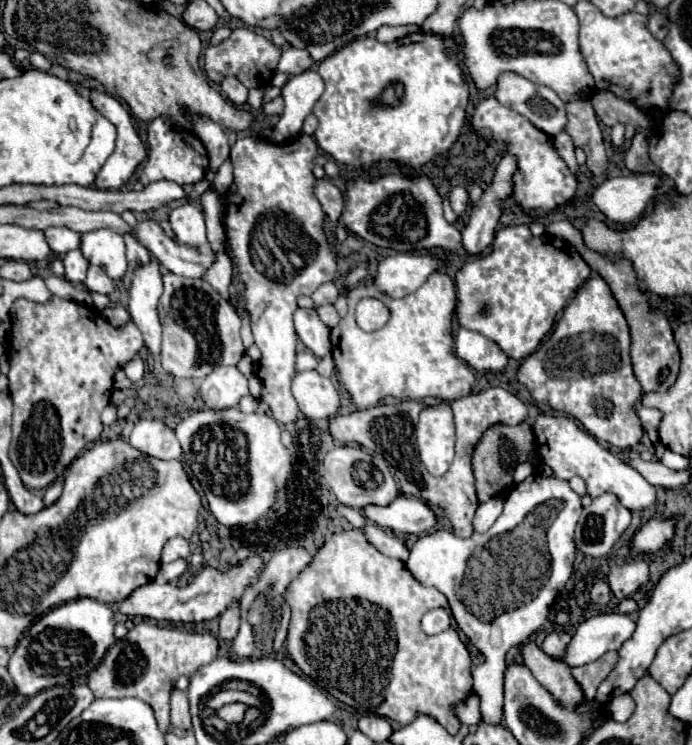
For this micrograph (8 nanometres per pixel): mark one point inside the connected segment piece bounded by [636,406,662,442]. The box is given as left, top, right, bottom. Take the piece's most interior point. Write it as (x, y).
(650, 418)

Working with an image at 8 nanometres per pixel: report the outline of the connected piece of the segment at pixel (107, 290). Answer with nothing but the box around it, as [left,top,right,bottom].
[86,266,114,294]

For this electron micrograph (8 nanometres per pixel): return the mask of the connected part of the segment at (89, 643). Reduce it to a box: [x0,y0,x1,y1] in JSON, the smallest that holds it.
[8,598,114,698]

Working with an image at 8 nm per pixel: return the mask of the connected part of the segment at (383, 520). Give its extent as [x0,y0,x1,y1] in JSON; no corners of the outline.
[364,494,436,534]

